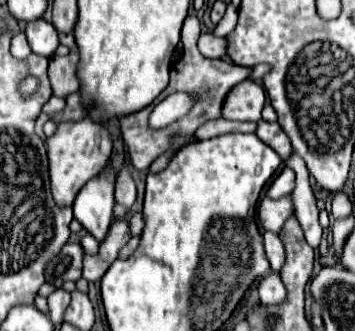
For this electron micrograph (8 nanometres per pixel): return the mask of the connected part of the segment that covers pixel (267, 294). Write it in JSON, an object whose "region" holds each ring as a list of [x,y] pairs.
{"region":[[[270,271],[268,275],[264,275],[258,283],[258,293],[260,293],[260,301],[266,305],[272,303],[280,303],[286,297],[286,289],[280,281],[280,275],[276,271]]]}

